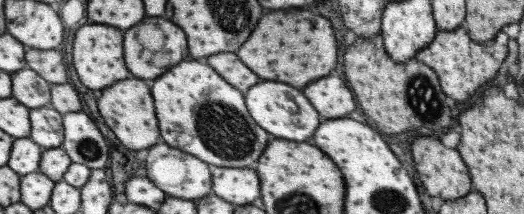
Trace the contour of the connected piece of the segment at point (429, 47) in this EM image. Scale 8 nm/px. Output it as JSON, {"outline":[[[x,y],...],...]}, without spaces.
{"outline":[[[460,25],[451,31],[436,30],[435,37],[414,58],[430,67],[437,76],[441,91],[453,101],[467,101],[481,85],[487,84],[499,69],[507,53],[507,39],[504,32],[497,32],[489,43],[475,43]]]}

